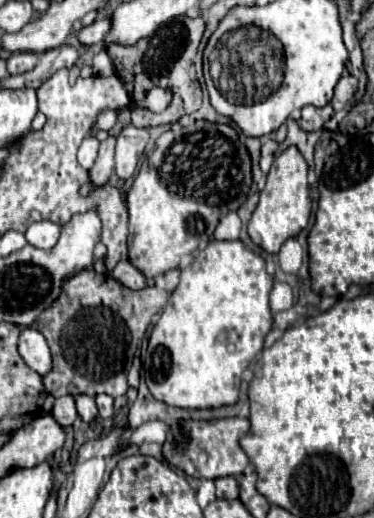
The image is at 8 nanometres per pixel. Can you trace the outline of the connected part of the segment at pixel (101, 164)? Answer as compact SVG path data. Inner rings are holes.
M110 135L106 141L100 143L100 153L90 169L90 183L82 187L82 193L90 193L94 187L100 187L108 183L110 173L114 171L114 147L116 147L116 137Z

